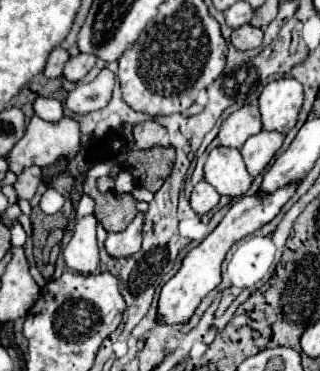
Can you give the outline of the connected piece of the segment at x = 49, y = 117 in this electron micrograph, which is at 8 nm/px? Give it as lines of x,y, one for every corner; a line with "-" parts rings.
36,98
34,110
42,120
54,122
54,124
64,116
64,108
56,98

